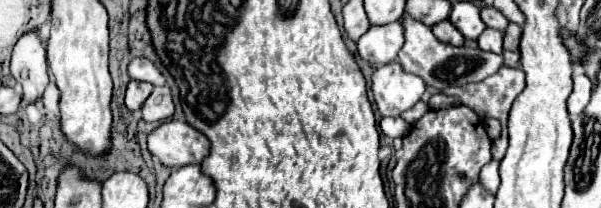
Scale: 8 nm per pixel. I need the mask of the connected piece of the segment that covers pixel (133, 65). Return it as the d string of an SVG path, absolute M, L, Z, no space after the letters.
M133 58L133 60L129 62L127 72L129 72L129 78L131 78L131 80L137 80L137 82L149 82L149 84L153 84L153 86L163 86L163 84L165 84L165 78L163 78L163 76L157 72L157 68L155 68L149 60L145 60L145 58Z

